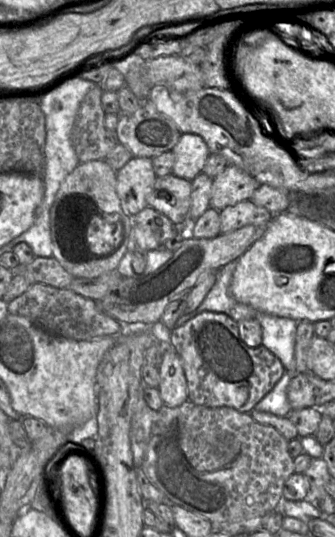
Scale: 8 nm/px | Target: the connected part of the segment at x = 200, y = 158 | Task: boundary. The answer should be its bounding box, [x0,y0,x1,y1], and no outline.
[172,133,210,181]

